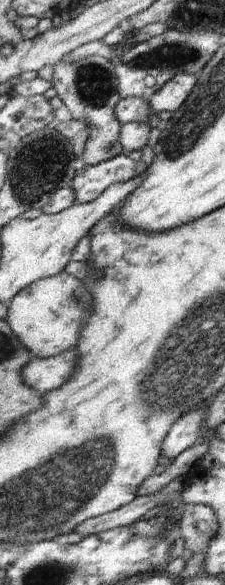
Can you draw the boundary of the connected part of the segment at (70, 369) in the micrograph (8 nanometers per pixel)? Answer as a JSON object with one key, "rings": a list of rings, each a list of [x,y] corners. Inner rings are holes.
{"rings":[[[75,349],[49,358],[34,358],[22,369],[22,379],[45,394],[62,387],[64,381],[68,381],[68,377],[74,373],[78,362],[79,354]]]}

